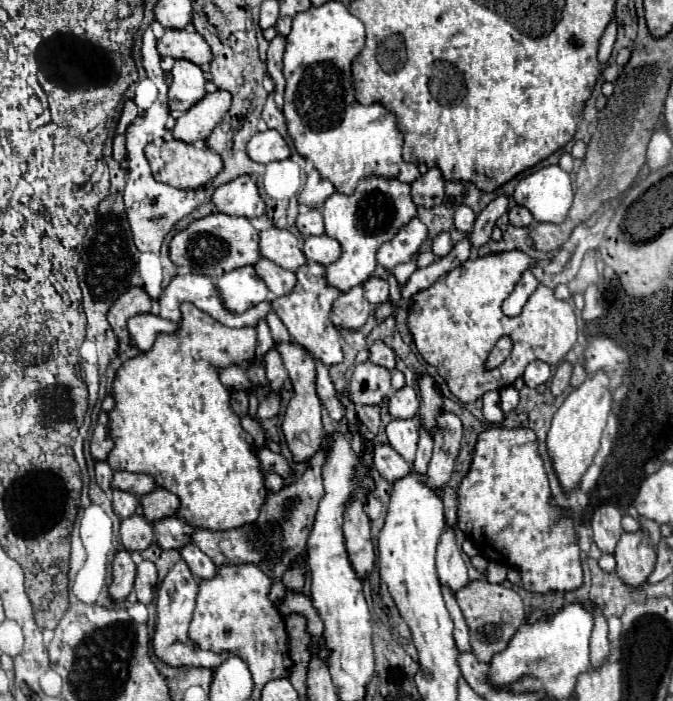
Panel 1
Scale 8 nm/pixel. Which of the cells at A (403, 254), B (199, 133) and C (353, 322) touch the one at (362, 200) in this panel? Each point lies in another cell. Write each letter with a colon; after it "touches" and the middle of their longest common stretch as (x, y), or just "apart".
A: touches (391, 239)
B: apart
C: touches (352, 287)

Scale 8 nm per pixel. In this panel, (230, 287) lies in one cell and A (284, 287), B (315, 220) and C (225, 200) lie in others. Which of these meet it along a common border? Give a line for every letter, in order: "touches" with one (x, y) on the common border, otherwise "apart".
A: touches (262, 279)
B: apart
C: apart

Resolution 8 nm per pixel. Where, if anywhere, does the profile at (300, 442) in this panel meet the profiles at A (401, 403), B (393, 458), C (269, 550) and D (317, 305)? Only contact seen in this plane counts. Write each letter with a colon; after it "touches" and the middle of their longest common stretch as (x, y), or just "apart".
A: apart
B: apart
C: touches (314, 454)
D: touches (305, 349)

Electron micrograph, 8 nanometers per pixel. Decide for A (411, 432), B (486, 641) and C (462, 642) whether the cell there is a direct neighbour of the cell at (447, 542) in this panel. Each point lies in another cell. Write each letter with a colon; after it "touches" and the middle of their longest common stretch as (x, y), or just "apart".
A: apart
B: touches (462, 587)
C: touches (449, 587)

